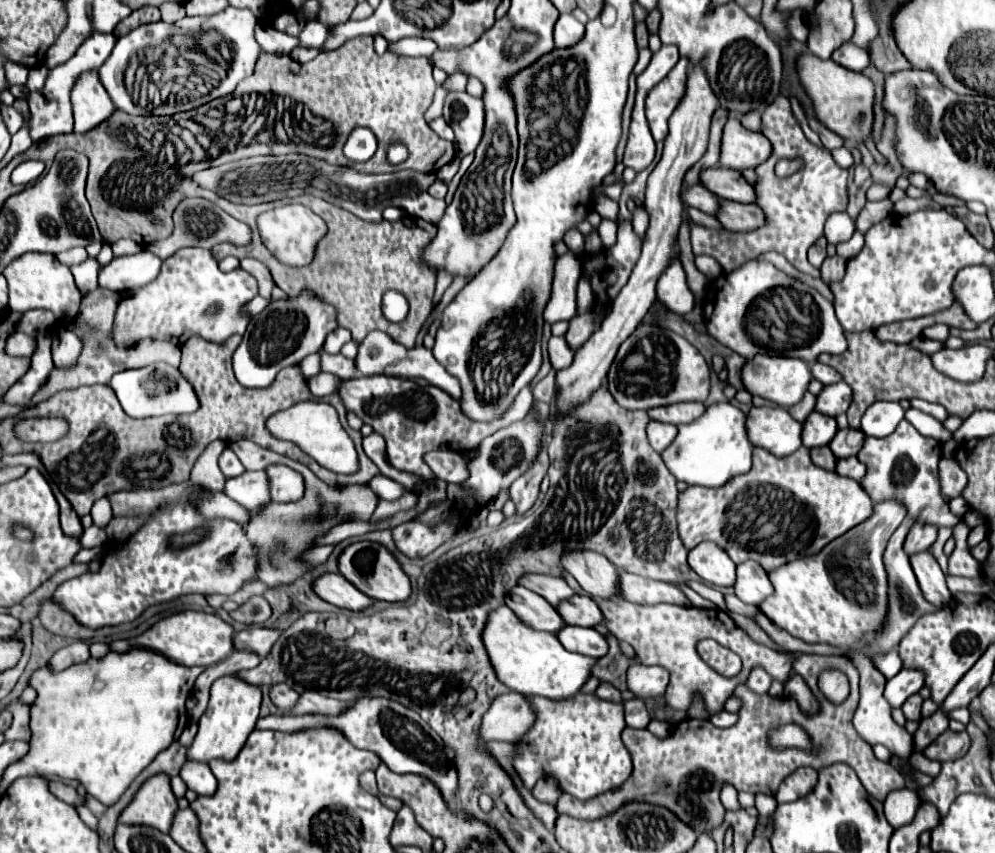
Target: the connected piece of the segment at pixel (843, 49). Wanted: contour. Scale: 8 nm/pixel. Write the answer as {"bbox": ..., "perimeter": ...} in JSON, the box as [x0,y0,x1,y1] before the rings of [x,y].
{"bbox":[832,43,870,71],"perimeter":[[[844,43],[832,53],[832,61],[836,61],[838,65],[850,71],[862,71],[870,65],[870,55],[866,49],[860,49],[852,43]]]}

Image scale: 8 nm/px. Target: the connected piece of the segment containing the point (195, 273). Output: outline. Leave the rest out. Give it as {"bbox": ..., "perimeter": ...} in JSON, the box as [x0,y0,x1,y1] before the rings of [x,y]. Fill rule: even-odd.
{"bbox":[113,247,256,345],"perimeter":[[[200,247],[180,249],[162,263],[156,281],[119,301],[113,322],[114,341],[137,345],[141,340],[154,339],[182,345],[192,335],[200,335],[206,341],[222,343],[232,335],[244,335],[248,317],[240,317],[240,307],[256,293],[256,279],[246,271],[222,273],[210,251]],[[210,307],[216,307],[216,311],[208,313]]]}

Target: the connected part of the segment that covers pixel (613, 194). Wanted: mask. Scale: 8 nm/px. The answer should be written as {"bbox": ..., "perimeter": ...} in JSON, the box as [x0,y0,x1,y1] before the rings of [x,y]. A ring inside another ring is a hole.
{"bbox":[604,163,624,201],"perimeter":[[[620,163],[620,165],[618,165],[618,181],[616,181],[614,185],[608,185],[608,187],[604,187],[604,193],[606,193],[610,199],[614,199],[614,201],[618,201],[618,199],[620,199],[620,195],[622,195],[622,189],[624,189],[622,171],[624,171],[624,165]]]}

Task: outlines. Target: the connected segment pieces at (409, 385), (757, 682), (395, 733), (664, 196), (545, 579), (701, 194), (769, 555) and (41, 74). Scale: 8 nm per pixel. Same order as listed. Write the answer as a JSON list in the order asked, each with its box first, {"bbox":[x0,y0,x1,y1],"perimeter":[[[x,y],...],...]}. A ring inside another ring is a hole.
[{"bbox":[338,375,534,483],"perimeter":[[[392,375],[356,377],[350,381],[342,381],[338,393],[346,409],[354,411],[364,423],[372,425],[372,429],[384,437],[390,465],[394,465],[398,471],[412,473],[426,483],[434,481],[432,469],[424,463],[426,453],[440,449],[442,445],[458,447],[460,451],[474,451],[482,443],[482,439],[488,437],[490,433],[516,421],[522,421],[534,401],[532,391],[526,387],[518,393],[514,403],[510,405],[510,409],[506,409],[506,413],[502,413],[502,417],[496,417],[494,421],[488,423],[478,423],[468,419],[462,413],[460,403],[442,389],[434,385],[420,387],[418,383],[402,377]]]},{"bbox":[746,667,772,693],"perimeter":[[[754,667],[746,683],[750,683],[750,689],[756,689],[756,693],[766,693],[770,687],[770,681],[772,677],[762,667]]]},{"bbox":[256,697,458,805],"perimeter":[[[364,697],[338,717],[268,715],[258,719],[256,723],[256,729],[272,729],[282,733],[298,733],[298,731],[322,729],[322,727],[338,729],[354,747],[376,753],[394,773],[400,773],[400,775],[414,773],[430,779],[440,789],[448,805],[452,805],[454,799],[458,797],[458,767],[456,767],[454,749],[446,747],[442,737],[438,737],[438,733],[434,733],[434,729],[430,729],[430,725],[422,721],[422,717],[416,711],[404,705],[398,705],[398,701]]]},{"bbox":[556,65,718,411],"perimeter":[[[698,65],[688,75],[686,95],[682,99],[682,105],[678,105],[678,109],[670,117],[670,133],[664,141],[662,159],[658,161],[658,165],[654,167],[654,171],[648,177],[644,205],[650,215],[650,227],[646,231],[642,255],[640,255],[628,283],[622,287],[622,291],[614,299],[610,313],[602,321],[600,329],[590,337],[590,341],[586,341],[576,351],[572,365],[556,373],[556,383],[560,387],[560,395],[558,395],[558,409],[560,411],[562,409],[570,411],[572,405],[576,407],[578,401],[588,399],[592,395],[592,391],[596,391],[602,385],[602,381],[606,379],[608,369],[618,353],[620,343],[626,341],[634,333],[634,329],[642,323],[644,315],[648,313],[650,305],[656,301],[656,281],[658,281],[660,273],[666,269],[668,261],[674,257],[672,245],[674,245],[680,221],[682,221],[680,219],[680,215],[682,215],[682,199],[680,199],[682,179],[684,179],[684,173],[706,153],[710,119],[712,119],[712,113],[716,107],[718,107],[718,99],[714,97],[712,89],[708,85],[708,79],[706,79],[702,67]]]},{"bbox":[520,575,576,607],"perimeter":[[[528,575],[520,579],[520,585],[524,585],[526,589],[542,595],[546,601],[550,601],[554,607],[560,601],[566,601],[570,597],[576,595],[576,591],[560,577],[548,577],[548,575]]]},{"bbox":[682,185,718,215],"perimeter":[[[692,185],[686,187],[682,191],[682,199],[690,205],[696,207],[700,211],[704,211],[706,215],[718,215],[718,197],[714,193],[710,193],[704,185]]]},{"bbox":[678,447,874,571],"perimeter":[[[754,447],[754,465],[748,473],[736,475],[730,483],[708,489],[708,487],[688,487],[678,497],[678,533],[686,549],[694,549],[702,541],[714,541],[720,545],[730,559],[740,565],[748,559],[758,561],[762,569],[772,571],[790,561],[818,555],[834,537],[850,531],[854,525],[866,521],[874,513],[874,503],[866,489],[858,481],[842,477],[838,473],[826,471],[810,461],[810,451],[800,447],[790,457],[774,457],[766,449]]]},{"bbox":[26,65,48,91],"perimeter":[[[38,65],[36,69],[32,67],[30,69],[30,75],[28,75],[28,83],[26,83],[28,91],[42,89],[42,85],[46,83],[46,77],[48,77],[48,67],[46,65]]]}]

